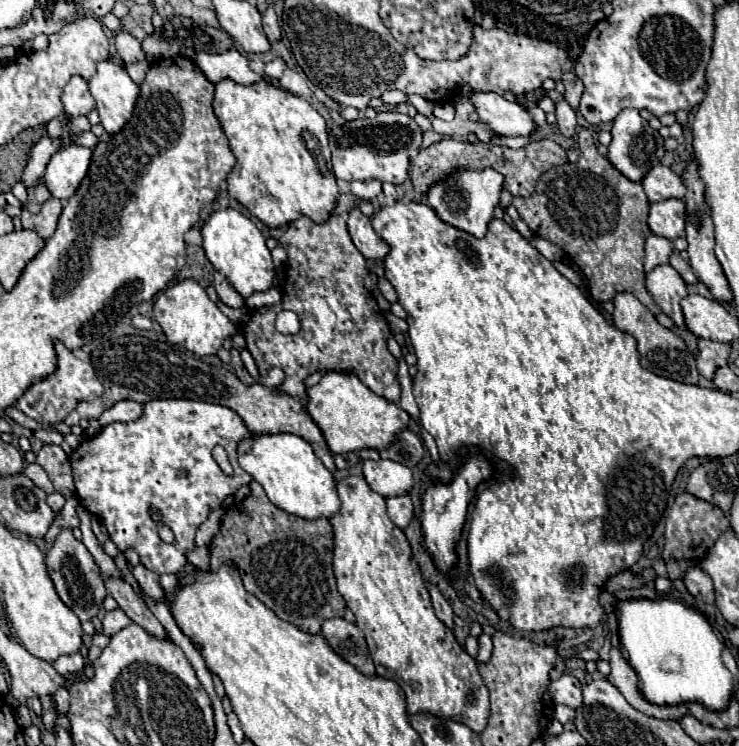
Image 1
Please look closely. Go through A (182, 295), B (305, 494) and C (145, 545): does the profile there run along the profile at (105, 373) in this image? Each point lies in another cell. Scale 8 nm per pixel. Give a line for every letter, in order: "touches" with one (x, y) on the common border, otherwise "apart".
A: touches (184, 348)
B: touches (303, 440)
C: touches (205, 402)

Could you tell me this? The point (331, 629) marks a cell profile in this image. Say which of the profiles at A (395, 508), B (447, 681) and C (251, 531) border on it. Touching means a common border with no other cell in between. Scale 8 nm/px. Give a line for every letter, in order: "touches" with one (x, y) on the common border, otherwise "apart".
A: apart
B: touches (366, 645)
C: touches (328, 618)

